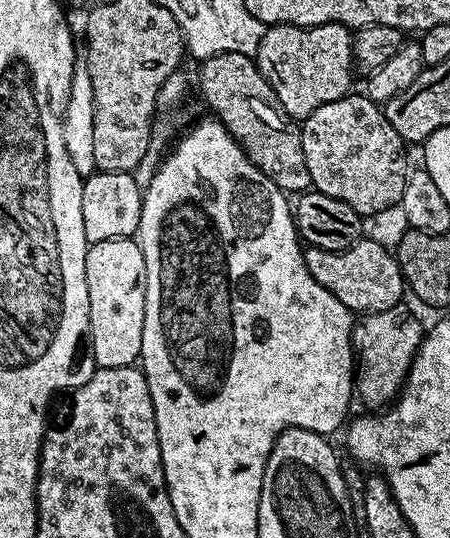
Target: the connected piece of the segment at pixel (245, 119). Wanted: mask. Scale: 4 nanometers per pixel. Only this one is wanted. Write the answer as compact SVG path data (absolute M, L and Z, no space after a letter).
M237 52L223 53L206 58L200 63L199 90L201 98L209 105L208 113L223 123L227 132L243 148L245 155L271 180L284 190L286 195L297 196L312 187L311 172L307 172L307 164L303 156L301 143L301 126L287 116L283 104L279 104L279 96L275 96L274 89L267 84L266 78L259 72L256 61L245 54Z

